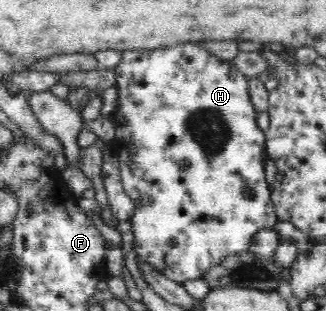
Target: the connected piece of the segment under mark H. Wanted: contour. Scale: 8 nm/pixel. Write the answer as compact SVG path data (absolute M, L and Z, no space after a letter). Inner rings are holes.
M200 42L151 50L127 50L122 52L122 60L113 70L117 74L118 103L116 110L111 115L115 127L115 138L109 143L109 148L118 159L124 191L136 204L130 223L135 236L134 250L137 257L153 265L157 271L165 274L165 277L171 281L183 284L185 281L203 277L209 268L220 264L229 255L249 252L253 244L253 237L263 229L272 229L278 220L272 203L270 185L265 179L268 161L265 132L257 125L257 111L250 100L248 90L249 77L241 74L232 61L219 59L208 49L203 49ZM247 189L251 190L249 197L245 195Z

